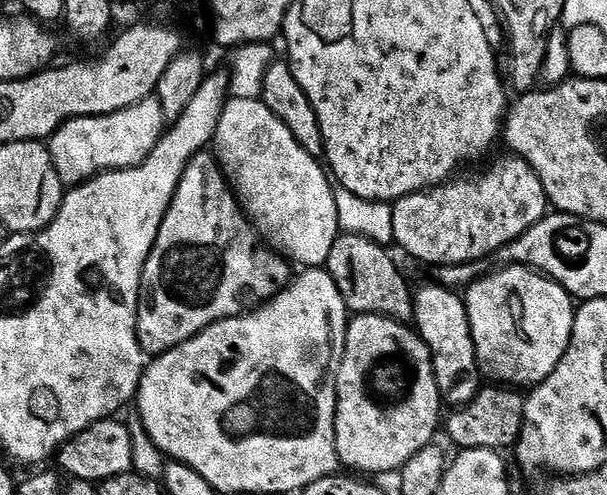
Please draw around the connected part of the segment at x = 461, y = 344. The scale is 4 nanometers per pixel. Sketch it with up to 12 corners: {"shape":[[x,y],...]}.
{"shape":[[438,284],[414,291],[439,394],[469,404],[481,371],[467,303]]}

